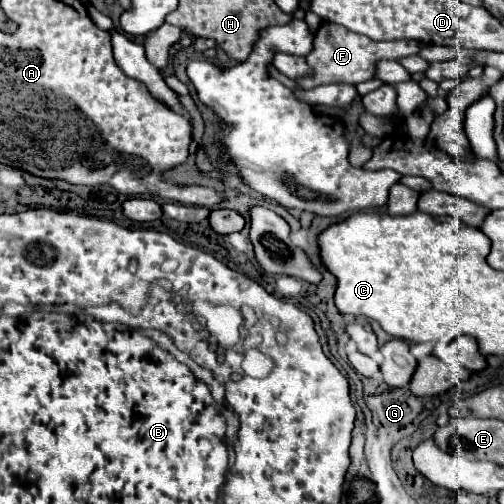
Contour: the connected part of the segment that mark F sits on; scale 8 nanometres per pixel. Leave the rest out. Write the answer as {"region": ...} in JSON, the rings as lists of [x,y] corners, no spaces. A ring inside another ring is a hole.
{"region":[[[321,23],[321,27],[315,31],[313,49],[305,57],[309,69],[313,69],[313,77],[301,77],[301,81],[295,81],[301,89],[315,89],[319,85],[331,85],[331,83],[349,83],[357,85],[361,81],[373,79],[373,73],[377,69],[377,61],[399,61],[401,57],[417,55],[425,47],[419,41],[373,41],[365,35],[357,35],[341,25],[335,23]]]}

